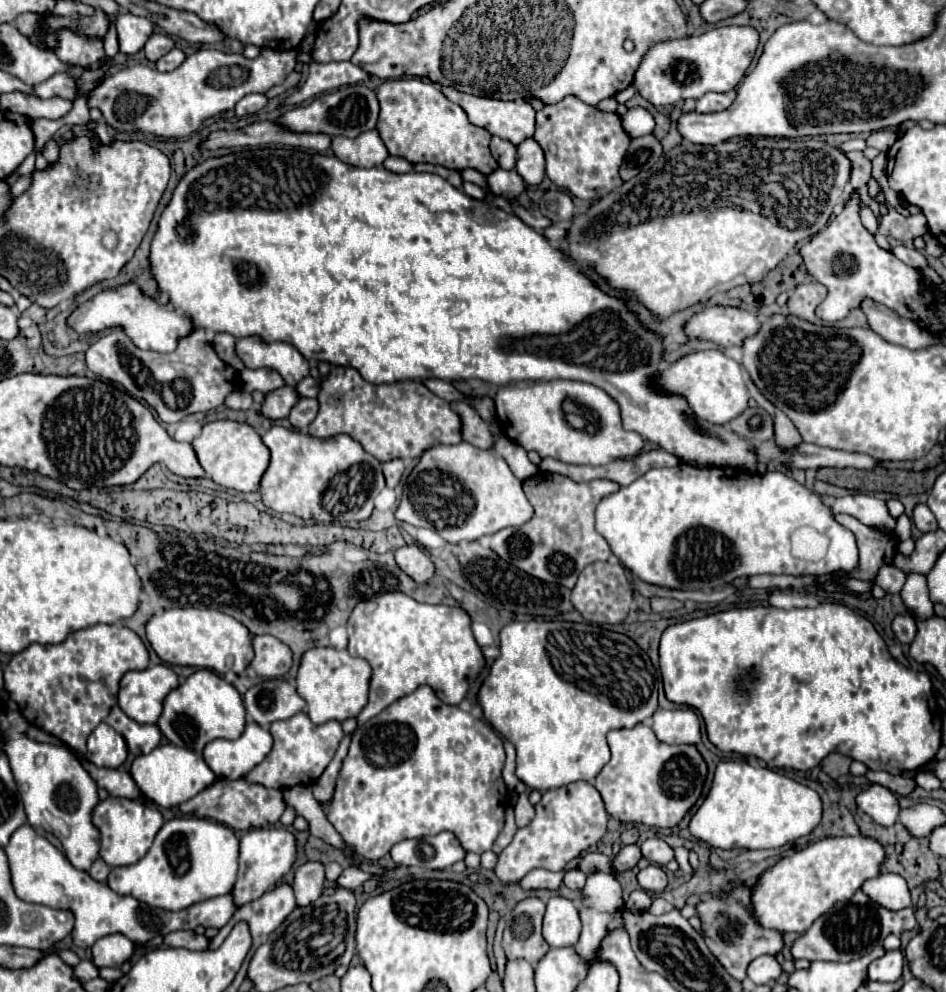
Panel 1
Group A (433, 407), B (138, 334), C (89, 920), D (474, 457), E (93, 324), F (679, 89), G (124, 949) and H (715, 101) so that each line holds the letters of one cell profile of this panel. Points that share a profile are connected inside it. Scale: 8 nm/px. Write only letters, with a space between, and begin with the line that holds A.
A
B E
C
D
F
G
H

